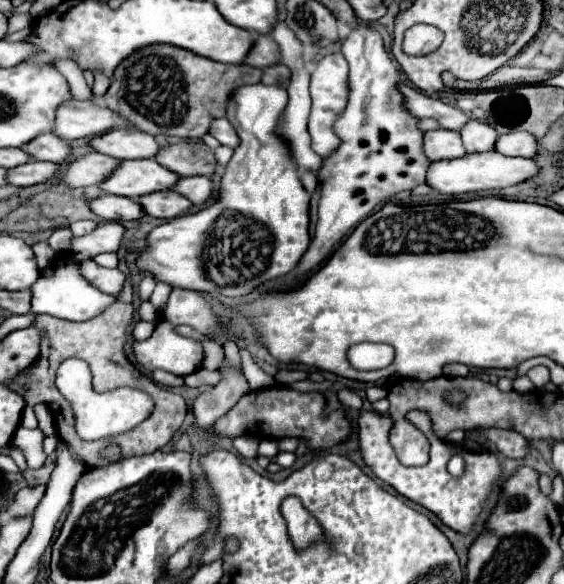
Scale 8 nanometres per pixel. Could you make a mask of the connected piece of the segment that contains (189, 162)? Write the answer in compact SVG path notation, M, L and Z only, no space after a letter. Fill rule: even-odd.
M181 141L177 145L167 145L157 155L157 161L181 177L213 175L217 171L215 155L203 141Z

